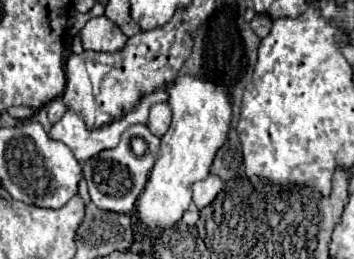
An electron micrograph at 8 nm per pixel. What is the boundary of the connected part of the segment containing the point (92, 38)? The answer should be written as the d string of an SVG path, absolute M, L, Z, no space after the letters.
M100 16L100 18L90 18L86 22L86 26L80 32L80 40L84 50L112 54L122 50L128 38L124 38L124 34L120 34L120 30L116 30L116 26L112 26L112 22L108 22L106 16Z

